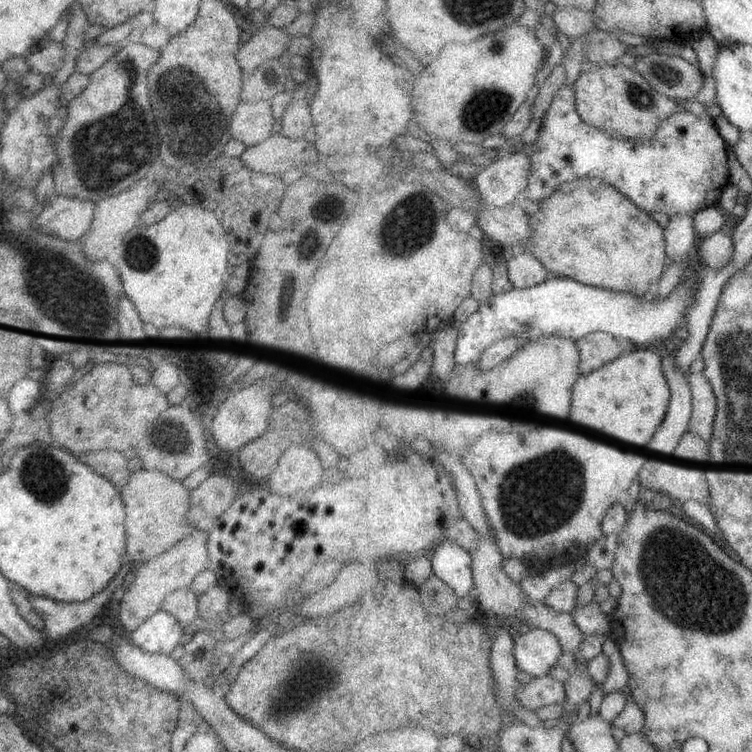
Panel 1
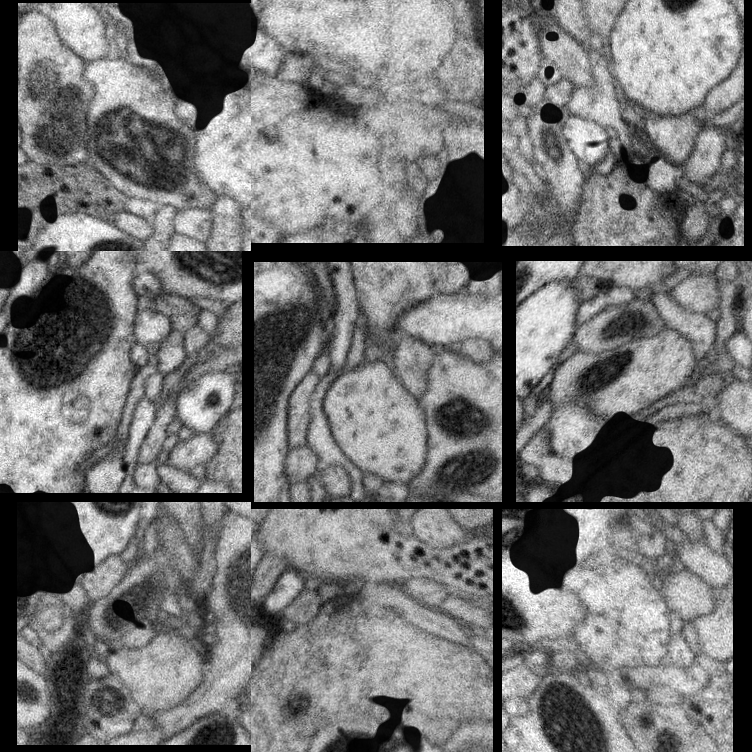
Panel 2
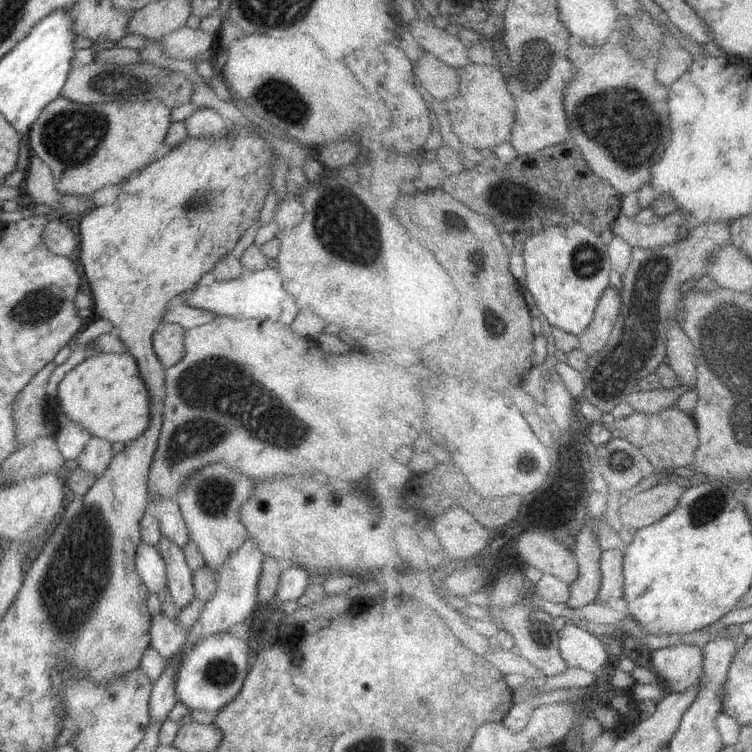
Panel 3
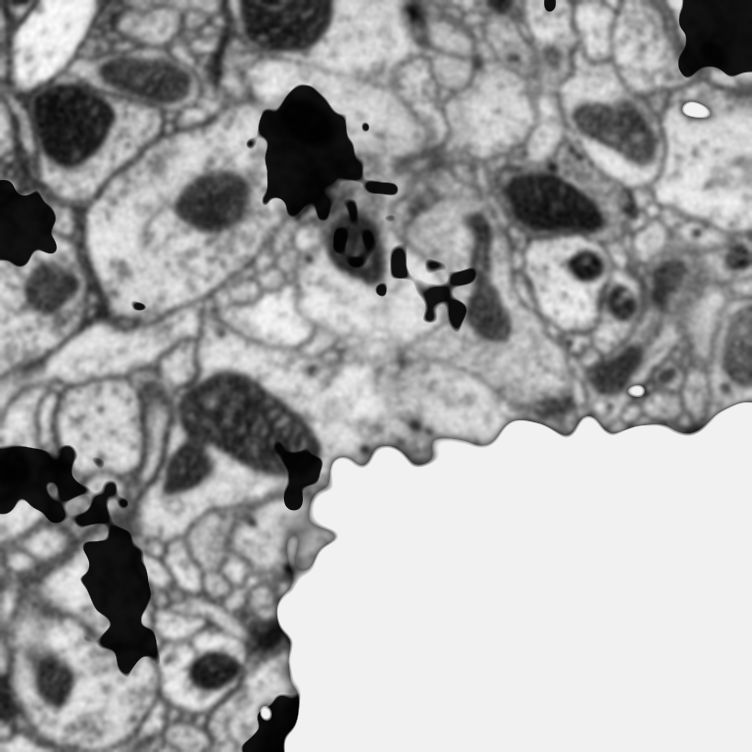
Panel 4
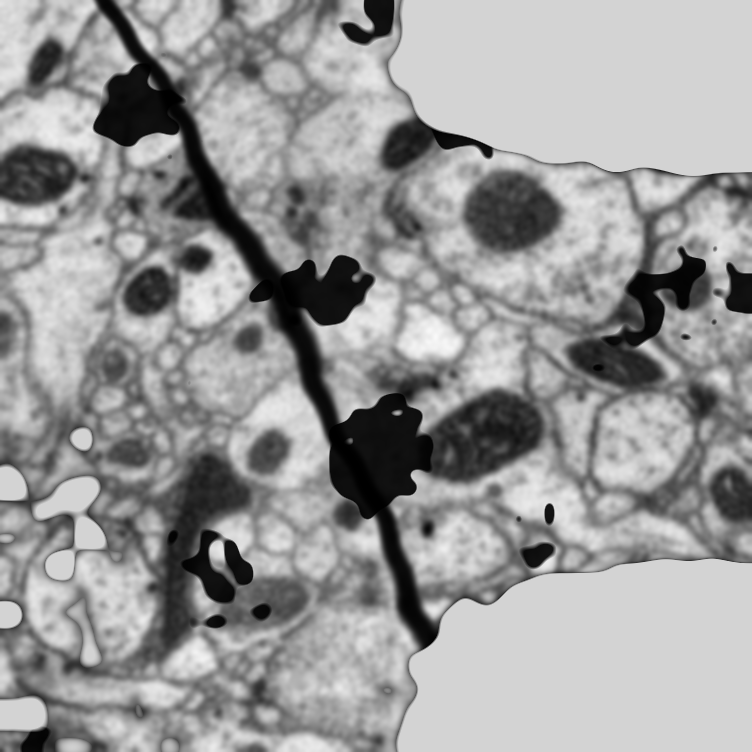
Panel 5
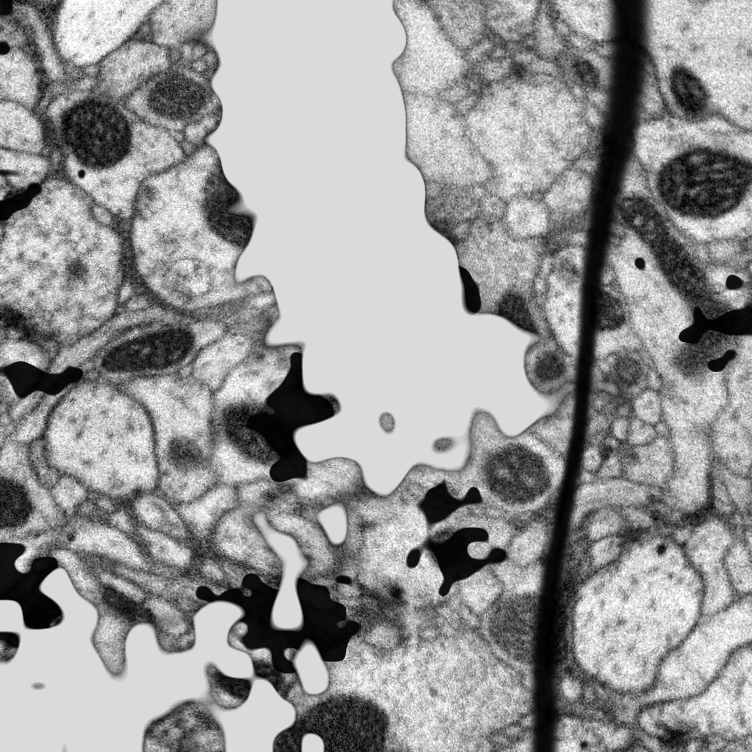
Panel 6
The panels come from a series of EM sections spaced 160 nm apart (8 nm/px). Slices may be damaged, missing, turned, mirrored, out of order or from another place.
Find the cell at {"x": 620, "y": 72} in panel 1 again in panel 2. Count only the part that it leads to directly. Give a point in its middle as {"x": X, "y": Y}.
{"x": 623, "y": 382}

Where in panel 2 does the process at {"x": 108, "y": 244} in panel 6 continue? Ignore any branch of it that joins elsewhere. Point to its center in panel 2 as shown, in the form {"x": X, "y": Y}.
{"x": 270, "y": 332}

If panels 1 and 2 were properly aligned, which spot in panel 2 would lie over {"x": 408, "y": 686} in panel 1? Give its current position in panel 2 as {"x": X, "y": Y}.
{"x": 330, "y": 691}

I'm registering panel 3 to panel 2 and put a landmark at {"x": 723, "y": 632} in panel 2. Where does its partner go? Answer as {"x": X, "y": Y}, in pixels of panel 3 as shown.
{"x": 482, "y": 113}

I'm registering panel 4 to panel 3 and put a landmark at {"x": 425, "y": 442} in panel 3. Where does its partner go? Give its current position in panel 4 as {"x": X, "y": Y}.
{"x": 420, "y": 438}

